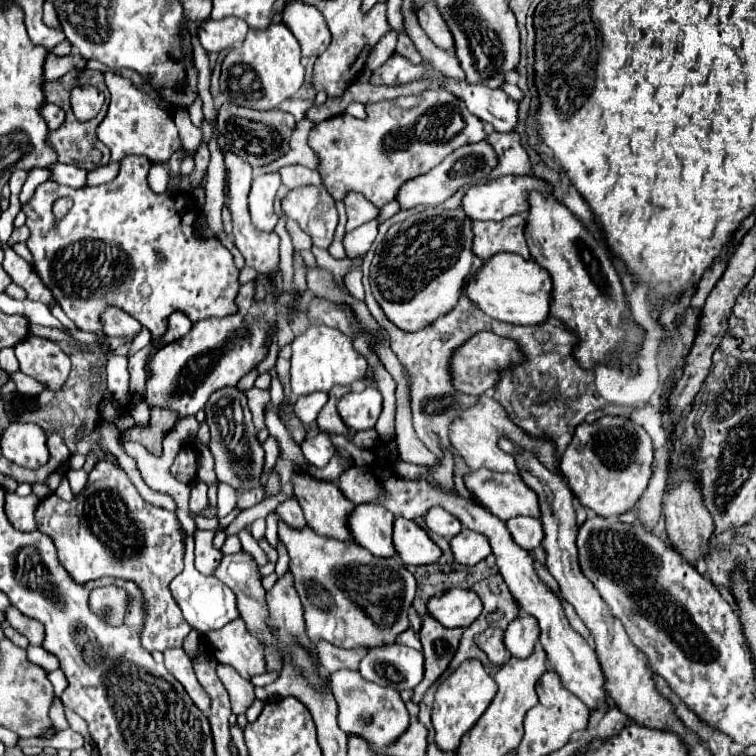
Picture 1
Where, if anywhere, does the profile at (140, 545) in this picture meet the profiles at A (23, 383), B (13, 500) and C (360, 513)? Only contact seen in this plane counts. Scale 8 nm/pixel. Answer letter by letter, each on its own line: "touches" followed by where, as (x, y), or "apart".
A: apart
B: touches (34, 515)
C: apart

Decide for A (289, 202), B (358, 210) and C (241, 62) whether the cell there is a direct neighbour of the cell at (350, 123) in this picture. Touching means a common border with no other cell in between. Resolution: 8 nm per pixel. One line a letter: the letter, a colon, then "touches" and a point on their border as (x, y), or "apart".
A: touches (328, 190)
B: touches (364, 196)
C: apart

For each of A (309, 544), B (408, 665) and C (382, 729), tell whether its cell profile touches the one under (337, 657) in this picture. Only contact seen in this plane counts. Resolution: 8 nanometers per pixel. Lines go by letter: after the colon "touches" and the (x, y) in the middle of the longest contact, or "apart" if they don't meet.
A: touches (339, 646)
B: touches (360, 659)
C: touches (342, 669)

